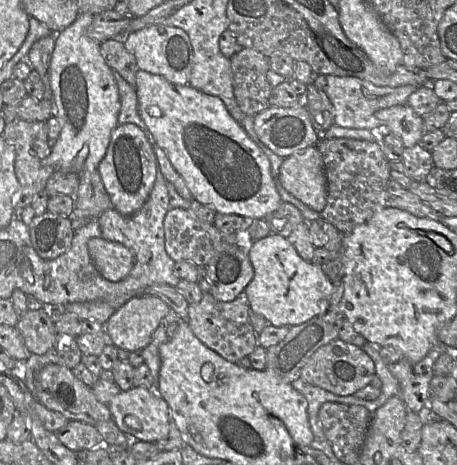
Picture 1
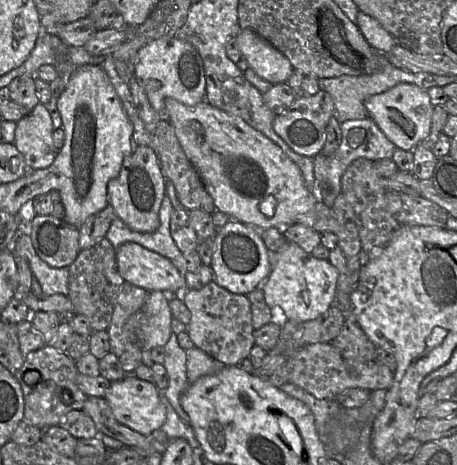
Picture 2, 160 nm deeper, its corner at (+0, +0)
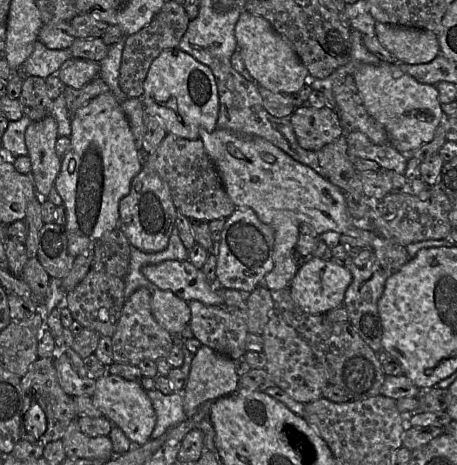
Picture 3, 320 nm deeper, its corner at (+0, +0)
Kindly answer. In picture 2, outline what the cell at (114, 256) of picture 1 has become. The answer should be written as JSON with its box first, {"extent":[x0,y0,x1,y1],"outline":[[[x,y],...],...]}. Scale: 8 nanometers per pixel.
{"extent":[116,242,187,301],"outline":[[[133,242],[116,248],[117,269],[125,282],[151,291],[175,295],[183,301],[187,286],[185,274],[164,256]]]}

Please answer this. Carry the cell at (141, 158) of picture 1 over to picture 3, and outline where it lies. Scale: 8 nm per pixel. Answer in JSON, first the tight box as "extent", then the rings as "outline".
{"extent":[119,165,176,253],"outline":[[[144,165],[134,177],[130,192],[119,202],[120,228],[131,245],[146,253],[167,248],[176,223],[176,207],[167,183],[153,169]]]}

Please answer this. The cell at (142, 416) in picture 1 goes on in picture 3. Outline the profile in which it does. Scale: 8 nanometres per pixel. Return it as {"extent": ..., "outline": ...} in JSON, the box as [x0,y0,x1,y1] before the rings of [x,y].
{"extent":[91,373,156,446],"outline":[[[106,373],[96,380],[95,391],[91,397],[103,416],[121,428],[134,446],[144,445],[150,439],[156,425],[156,413],[140,383]]]}

